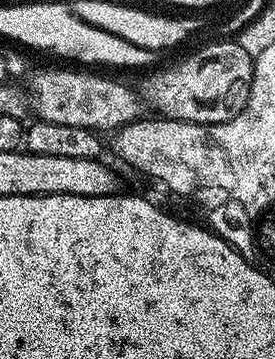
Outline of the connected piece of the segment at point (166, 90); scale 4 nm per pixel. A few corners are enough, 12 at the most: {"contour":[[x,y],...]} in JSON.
{"contour":[[213,42],[146,73],[140,97],[182,124],[234,118],[254,55]]}

